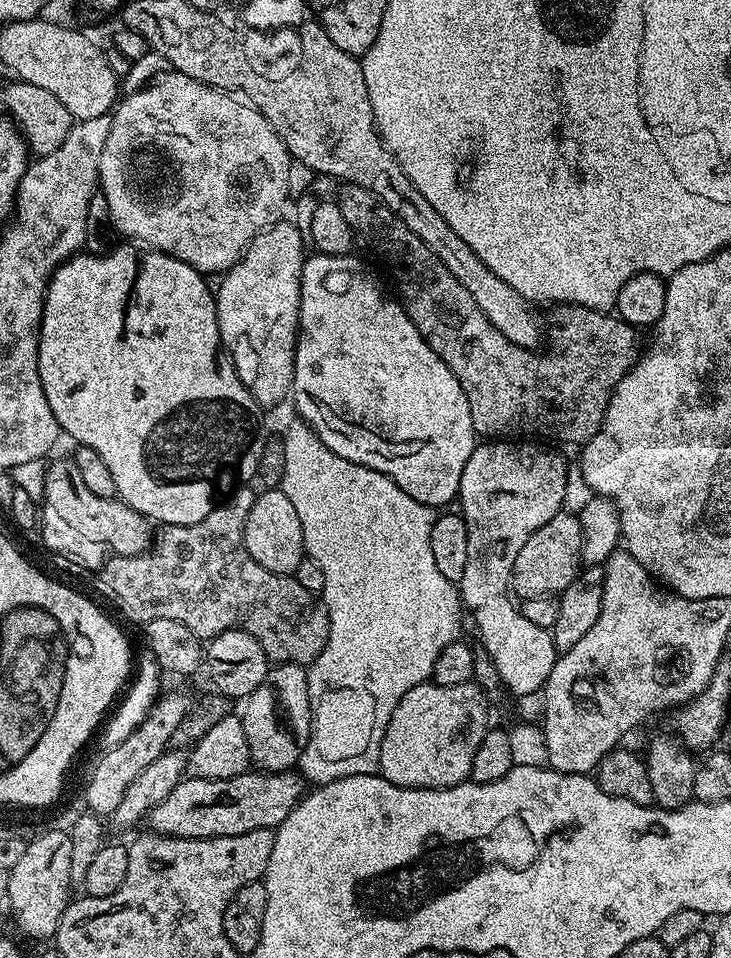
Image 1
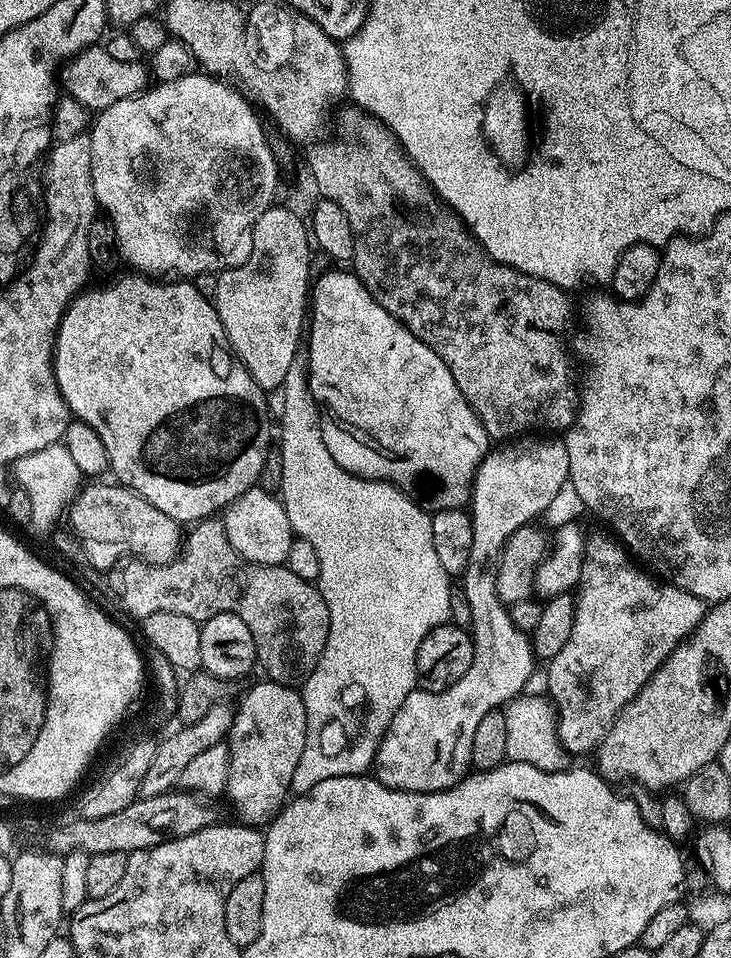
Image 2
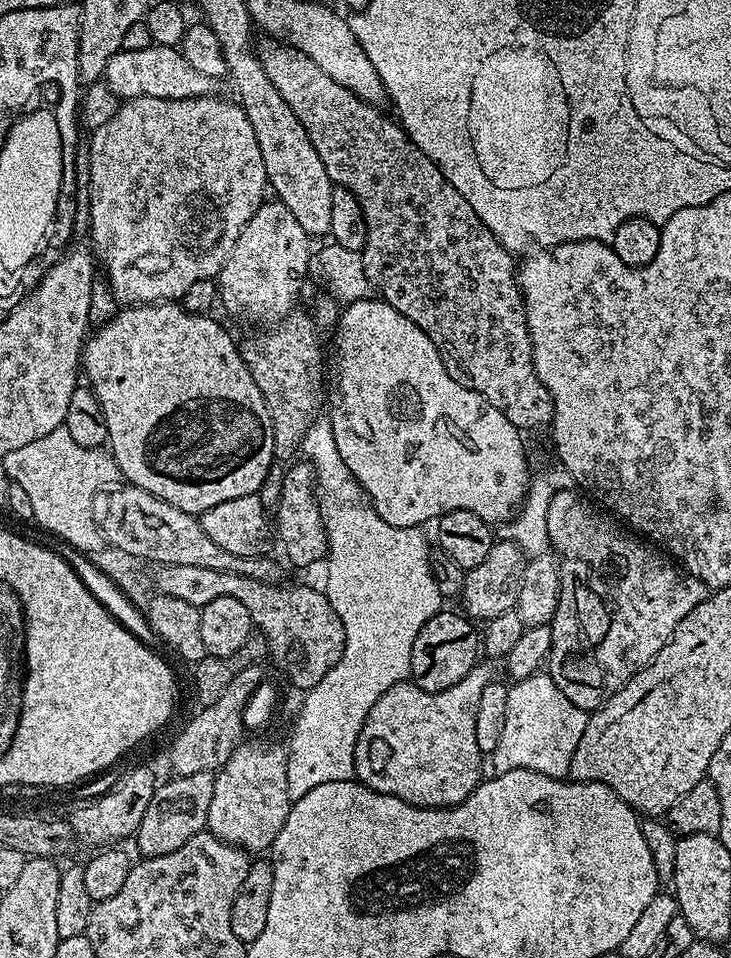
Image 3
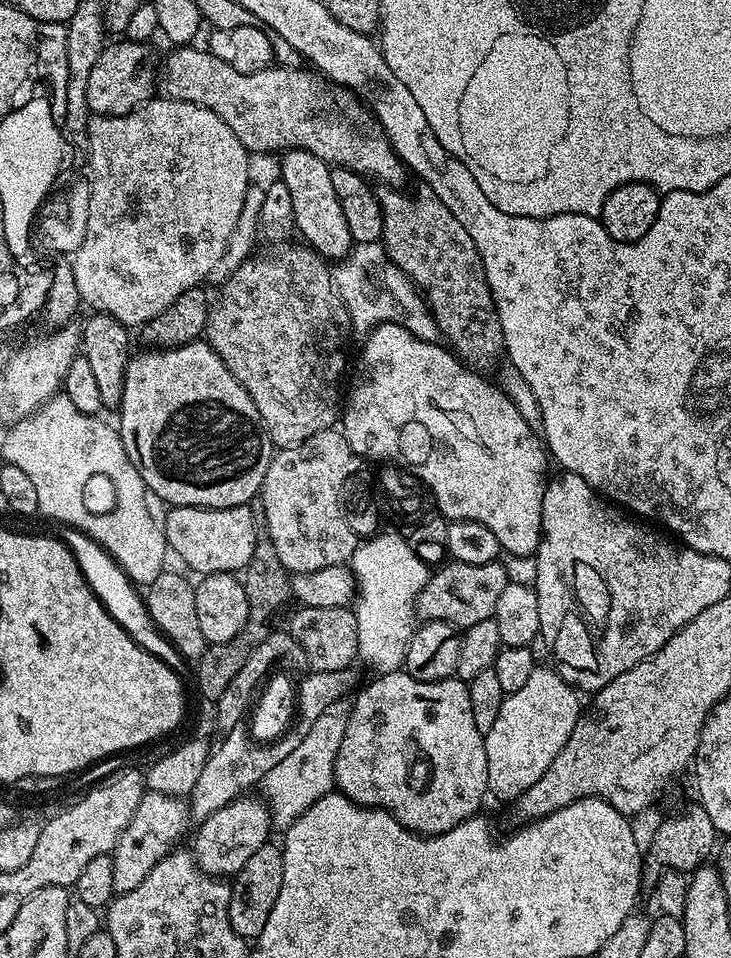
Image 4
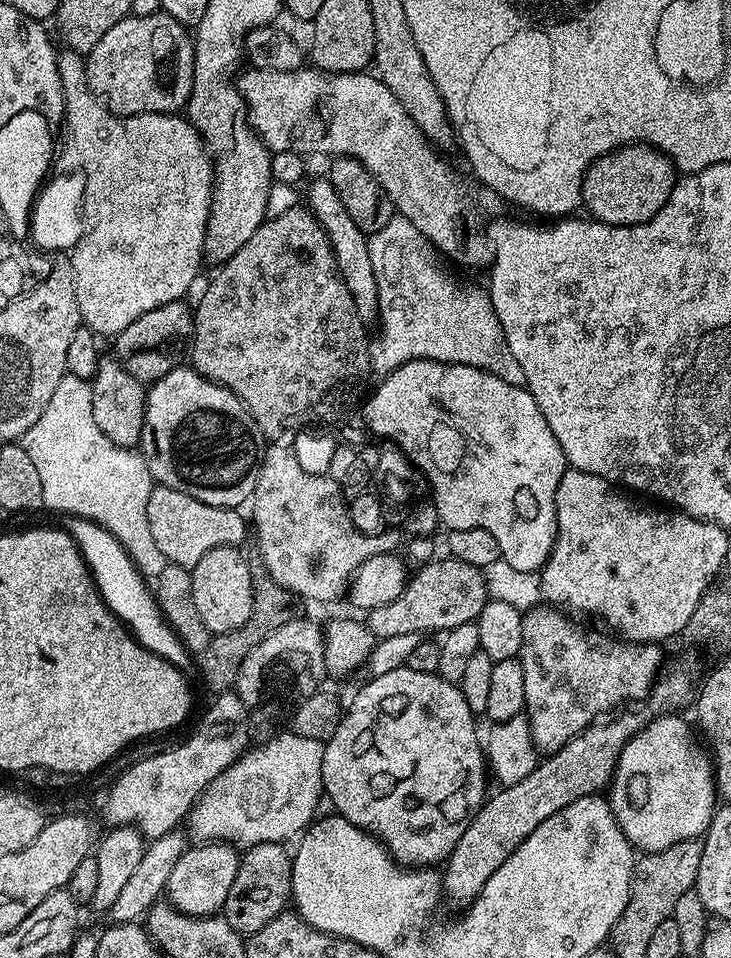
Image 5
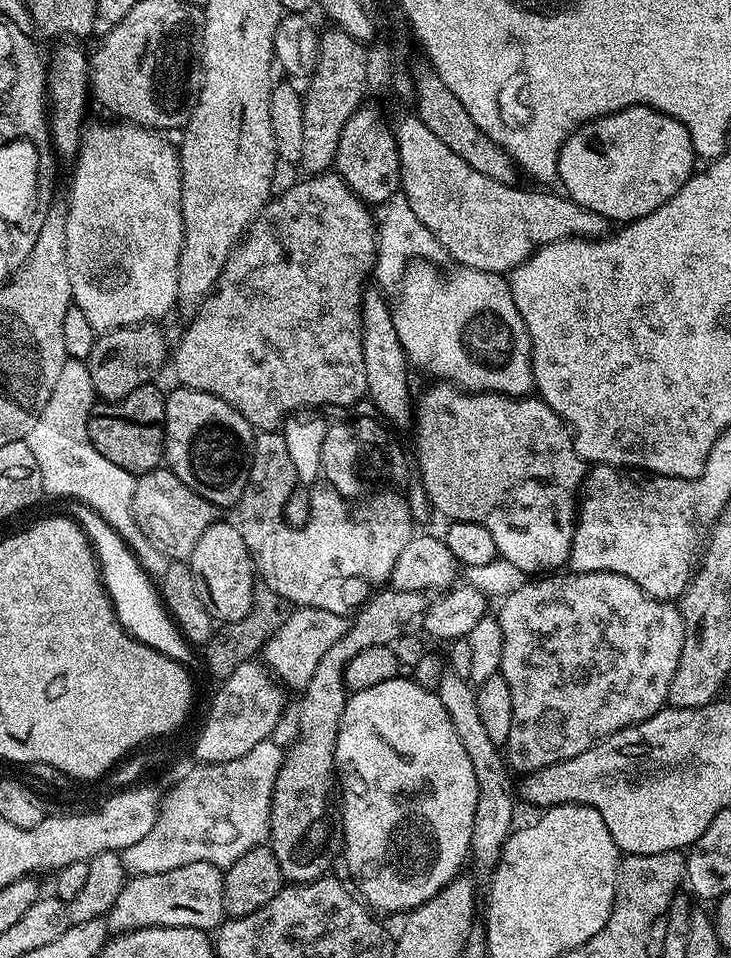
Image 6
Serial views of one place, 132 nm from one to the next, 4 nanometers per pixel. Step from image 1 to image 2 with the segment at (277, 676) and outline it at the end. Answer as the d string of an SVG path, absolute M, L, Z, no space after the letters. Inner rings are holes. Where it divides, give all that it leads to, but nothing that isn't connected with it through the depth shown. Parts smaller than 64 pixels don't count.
M261 679L261 684L256 684L252 689L245 691L239 699L238 711L232 717L232 731L230 733L230 774L228 775L228 786L226 789L227 799L232 799L232 808L237 812L239 819L249 826L267 826L276 818L277 812L284 807L292 792L292 775L294 774L294 766L298 766L298 758L302 758L302 750L306 746L306 706L304 705L304 697L291 684L279 684L273 680Z

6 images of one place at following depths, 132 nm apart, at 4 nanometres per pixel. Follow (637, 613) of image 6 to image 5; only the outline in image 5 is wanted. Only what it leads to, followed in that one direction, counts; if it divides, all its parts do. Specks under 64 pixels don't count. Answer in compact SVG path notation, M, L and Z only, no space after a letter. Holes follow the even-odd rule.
M537 606L534 608L529 609L528 612L523 613L524 621L522 622L522 646L520 647L520 654L519 654L519 661L520 665L522 666L522 675L524 676L524 679L526 681L526 702L524 703L524 712L526 713L526 717L529 724L529 732L532 735L533 740L533 746L536 748L537 753L540 754L551 754L559 750L562 746L566 746L566 742L570 742L570 738L574 738L581 732L582 730L586 730L590 725L597 723L601 718L607 717L609 714L615 713L617 710L623 709L625 707L624 704L627 702L627 700L640 700L640 702L647 701L652 687L655 686L656 681L658 677L661 675L662 667L660 668L660 663L663 662L664 656L662 653L660 653L661 645L659 643L653 642L650 644L634 644L631 642L616 642L620 644L611 644L608 640L603 640L600 636L591 636L590 633L587 632L586 629L583 628L580 624L575 624L573 617L571 615L565 614L561 609L555 607L555 606Z

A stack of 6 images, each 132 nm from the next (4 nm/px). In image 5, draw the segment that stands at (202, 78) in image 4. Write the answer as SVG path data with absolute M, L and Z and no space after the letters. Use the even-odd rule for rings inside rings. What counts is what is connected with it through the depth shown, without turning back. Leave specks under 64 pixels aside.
M301 66L294 70L286 70L285 72L264 72L260 68L249 67L248 72L241 71L238 76L238 87L240 93L244 95L244 101L248 107L248 121L252 124L253 130L264 139L268 146L269 152L275 154L277 152L293 151L296 140L296 104L300 108L305 108L308 112L320 111L320 120L324 123L324 129L320 132L320 137L317 138L316 144L324 152L329 152L329 157L335 158L337 156L349 156L358 162L362 162L362 166L366 166L366 170L370 170L370 174L380 184L380 191L384 193L389 202L392 203L393 209L399 215L406 217L421 231L421 233L428 240L429 244L435 249L437 253L449 256L456 264L465 264L468 268L480 268L491 265L492 263L492 246L488 243L488 233L486 231L486 222L491 222L501 215L500 212L506 208L505 201L500 199L500 195L494 190L481 186L479 183L471 182L467 184L464 180L459 180L456 177L456 172L443 160L441 153L437 151L433 145L429 144L428 139L422 134L422 130L418 130L418 126L414 122L414 118L410 118L410 114L402 106L402 102L398 102L398 98L394 98L394 94L390 94L390 90L383 84L379 76L373 74L371 71L365 70L363 72L321 72L315 66Z

